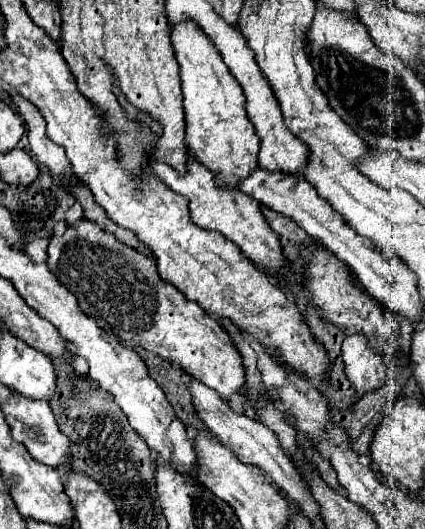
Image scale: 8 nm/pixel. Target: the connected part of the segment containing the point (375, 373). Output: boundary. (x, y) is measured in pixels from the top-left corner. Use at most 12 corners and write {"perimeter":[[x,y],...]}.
{"perimeter":[[362,334],[342,344],[344,370],[364,394],[386,376],[382,354]]}

